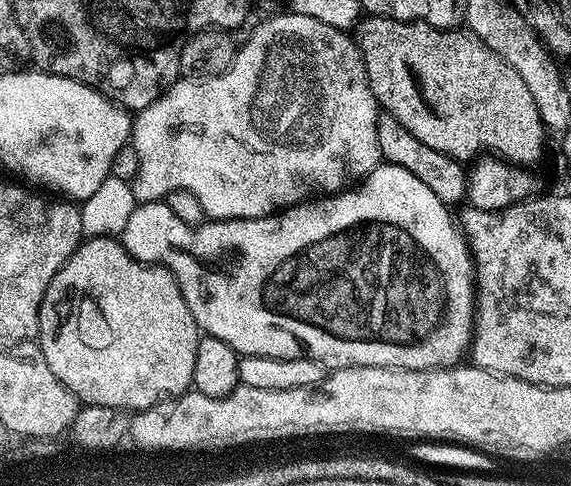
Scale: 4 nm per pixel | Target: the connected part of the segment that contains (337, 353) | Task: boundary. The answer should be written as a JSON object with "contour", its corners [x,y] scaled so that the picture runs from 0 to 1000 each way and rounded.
{"contour":[[[688,335],[662,340],[648,360],[639,362],[616,389],[606,389],[567,405],[550,407],[520,420],[518,426],[497,428],[476,442],[452,451],[375,451],[354,455],[343,463],[313,455],[285,414],[250,418],[240,424],[222,447],[222,463],[212,473],[210,498],[217,500],[226,523],[247,541],[266,541],[291,549],[306,570],[342,652],[347,675],[370,693],[384,693],[417,733],[452,730],[483,739],[550,739],[571,759],[592,755],[704,755],[722,763],[746,763],[757,755],[790,755],[806,749],[825,689],[825,654],[832,619],[828,588],[828,541],[820,521],[813,486],[802,461],[786,444],[788,428],[727,356],[695,344]]]}

